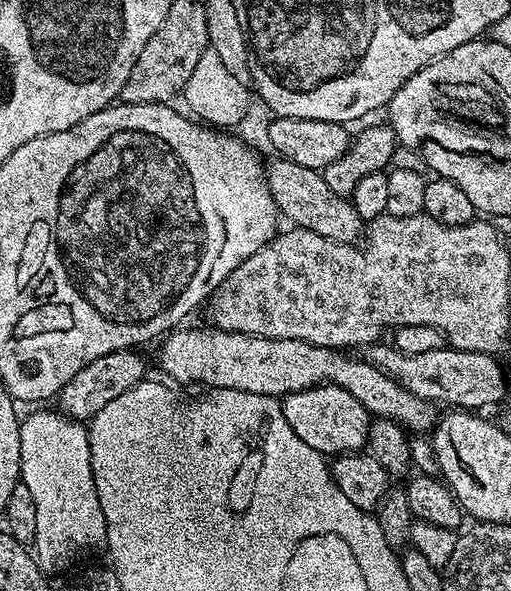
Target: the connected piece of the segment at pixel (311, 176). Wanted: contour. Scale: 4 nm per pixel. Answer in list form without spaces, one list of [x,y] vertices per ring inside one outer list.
[[[273,159],[277,161],[268,162],[267,180],[269,190],[277,204],[277,210],[282,218],[289,220],[290,226],[307,231],[315,231],[315,235],[323,235],[323,239],[331,239],[335,243],[344,245],[357,245],[363,237],[363,222],[361,216],[355,211],[352,200],[343,195],[335,195],[331,187],[327,187],[327,179],[324,172],[311,167],[299,167],[299,163],[291,163],[284,159]]]

